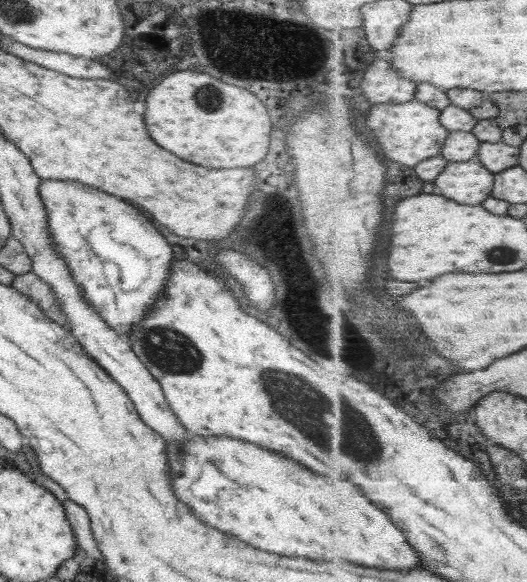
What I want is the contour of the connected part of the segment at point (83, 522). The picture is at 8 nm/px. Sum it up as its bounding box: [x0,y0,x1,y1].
[61,500,101,561]

